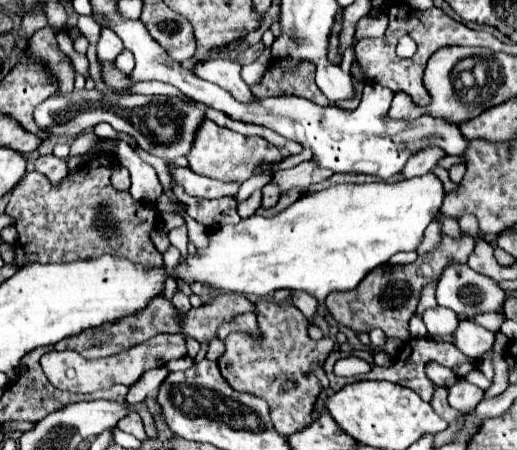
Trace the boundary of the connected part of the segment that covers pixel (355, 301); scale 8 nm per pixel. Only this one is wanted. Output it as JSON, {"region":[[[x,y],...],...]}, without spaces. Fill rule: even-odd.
{"region":[[[463,234],[461,240],[453,240],[449,236],[443,236],[443,242],[437,246],[437,250],[425,256],[419,256],[413,264],[405,266],[377,266],[369,276],[361,280],[361,284],[347,292],[333,292],[333,296],[327,296],[325,306],[329,314],[337,320],[337,324],[343,324],[355,332],[371,332],[373,328],[381,328],[389,338],[397,340],[409,340],[409,320],[415,314],[417,302],[421,298],[421,292],[427,284],[437,282],[441,278],[441,272],[449,264],[465,264],[469,254],[473,252],[473,238]]]}

